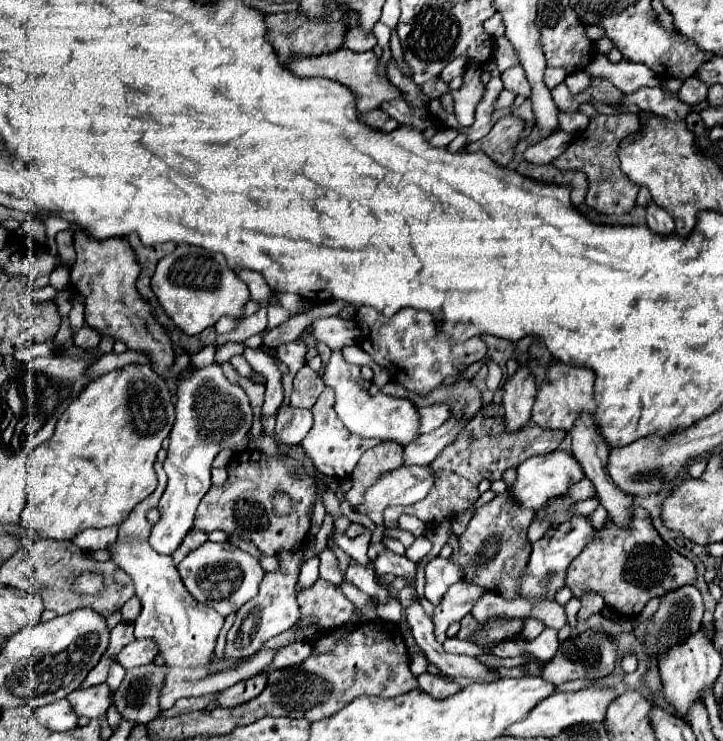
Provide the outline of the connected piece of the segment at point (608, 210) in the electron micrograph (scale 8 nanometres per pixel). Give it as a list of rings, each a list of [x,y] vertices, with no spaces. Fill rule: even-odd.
[[[622,113],[622,115],[598,115],[590,119],[590,125],[584,133],[580,133],[560,157],[552,161],[552,165],[560,171],[582,171],[588,177],[588,191],[586,191],[586,205],[602,215],[618,215],[622,217],[636,205],[636,197],[640,187],[632,183],[622,171],[618,161],[618,147],[628,137],[640,131],[638,115]]]

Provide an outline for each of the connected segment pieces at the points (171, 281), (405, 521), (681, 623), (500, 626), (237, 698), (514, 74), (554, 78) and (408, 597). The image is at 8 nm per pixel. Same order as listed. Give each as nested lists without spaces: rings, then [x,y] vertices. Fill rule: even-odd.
[[[178,245],[158,263],[152,277],[152,291],[164,313],[186,335],[200,335],[206,327],[212,327],[224,315],[240,319],[244,305],[250,301],[246,283],[240,281],[236,273],[226,265],[224,255],[210,253],[192,245]]]
[[[402,515],[402,517],[400,517],[400,529],[410,531],[414,537],[420,537],[420,535],[424,535],[426,523],[424,523],[424,521],[420,521],[418,517],[412,517],[412,515]]]
[[[684,585],[676,591],[668,591],[668,595],[660,597],[658,611],[650,617],[646,633],[642,637],[644,653],[650,659],[650,665],[644,673],[644,683],[650,691],[650,695],[660,693],[660,689],[662,689],[662,679],[660,679],[660,673],[658,673],[658,655],[666,653],[668,647],[674,647],[678,643],[682,643],[684,639],[688,639],[690,635],[694,635],[702,627],[702,615],[704,615],[704,601],[702,601],[700,591],[694,585]]]
[[[490,619],[488,627],[484,625],[482,631],[478,631],[478,639],[474,643],[478,645],[496,645],[508,639],[516,639],[522,631],[524,619]]]
[[[258,675],[258,677],[252,677],[252,679],[240,681],[234,687],[220,692],[216,703],[221,708],[235,707],[244,703],[244,701],[250,701],[256,695],[260,695],[262,689],[264,689],[264,685],[266,685],[266,677],[264,675]]]
[[[514,65],[514,67],[506,69],[502,73],[502,81],[504,81],[504,89],[508,89],[508,91],[512,91],[516,95],[524,95],[524,97],[530,95],[530,87],[528,87],[524,69],[520,65]]]
[[[546,69],[546,73],[544,73],[544,83],[546,83],[548,89],[552,89],[552,87],[556,87],[558,83],[562,83],[564,77],[566,77],[566,71],[564,71],[564,69]]]
[[[410,585],[405,586],[402,591],[398,591],[398,601],[404,608],[419,600],[416,590]]]

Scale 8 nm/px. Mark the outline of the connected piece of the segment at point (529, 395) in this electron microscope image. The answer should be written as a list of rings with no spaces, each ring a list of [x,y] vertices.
[[[528,365],[516,369],[512,377],[504,383],[504,409],[506,409],[506,427],[510,431],[524,427],[530,421],[530,411],[536,399],[536,383],[534,373]]]

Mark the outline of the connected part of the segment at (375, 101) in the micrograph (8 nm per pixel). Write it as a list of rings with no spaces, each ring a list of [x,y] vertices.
[[[340,49],[340,51],[334,51],[332,55],[316,55],[316,57],[308,57],[308,59],[292,59],[292,63],[288,63],[288,69],[294,75],[300,75],[300,77],[326,77],[326,79],[332,79],[332,81],[348,87],[356,95],[358,113],[368,113],[368,111],[376,109],[382,101],[402,97],[402,93],[386,77],[380,77],[376,73],[376,65],[378,65],[378,57],[372,51],[354,53],[350,49]]]

